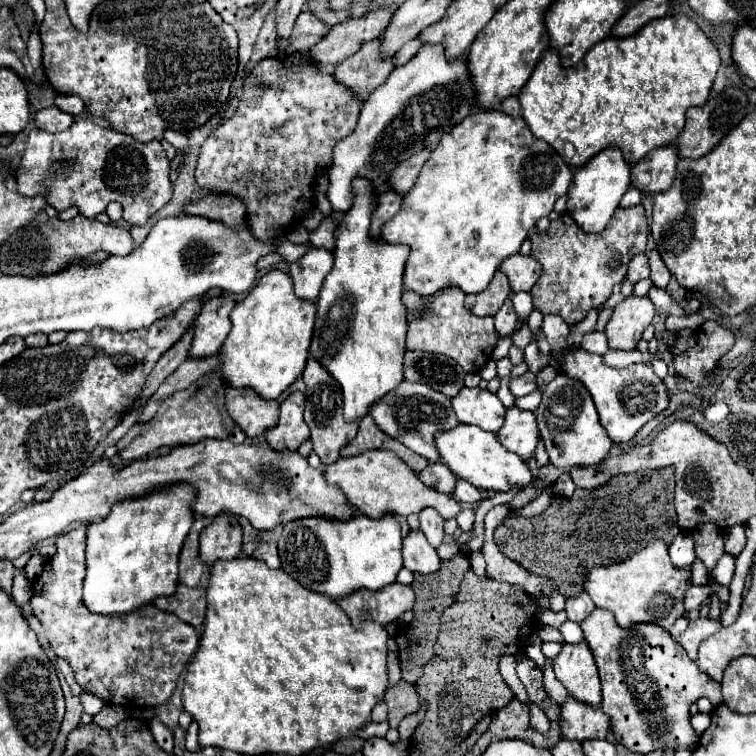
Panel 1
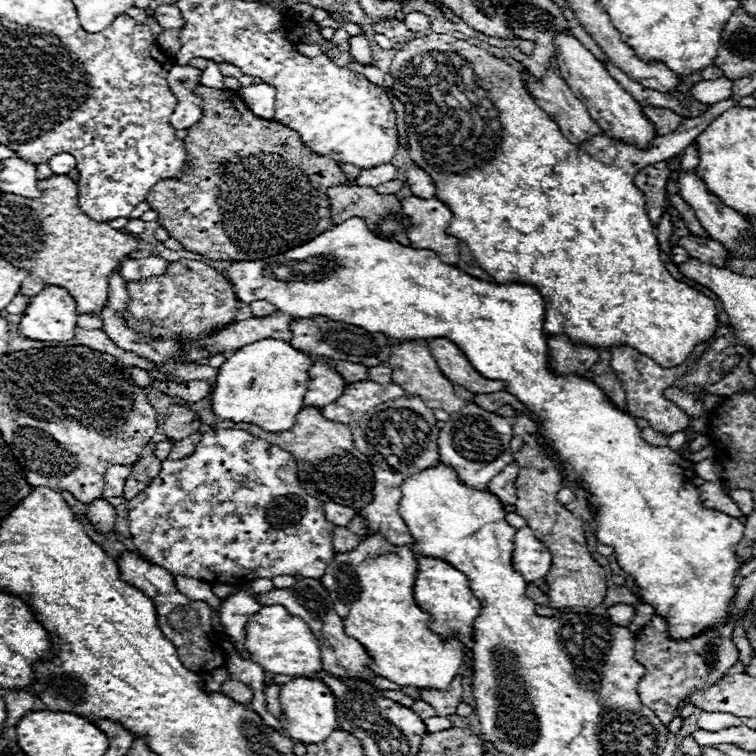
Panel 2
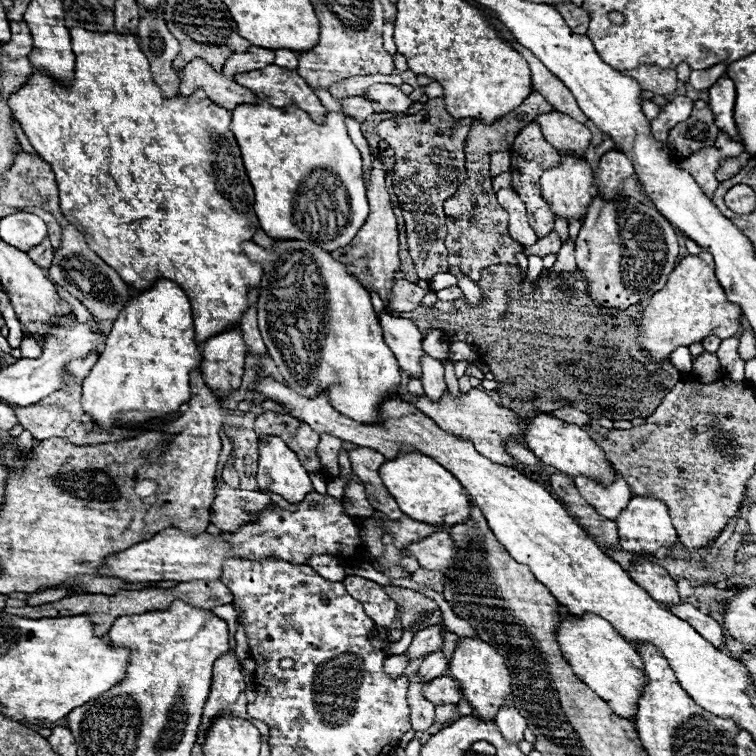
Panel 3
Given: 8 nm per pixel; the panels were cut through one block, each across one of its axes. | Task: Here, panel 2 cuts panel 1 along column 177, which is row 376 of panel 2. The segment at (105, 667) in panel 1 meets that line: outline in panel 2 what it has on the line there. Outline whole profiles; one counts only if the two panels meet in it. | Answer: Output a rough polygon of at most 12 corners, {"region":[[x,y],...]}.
{"region":[[712,338],[684,364],[662,368],[630,346],[612,346],[610,366],[628,410],[668,436],[690,416],[664,390],[692,372]]}

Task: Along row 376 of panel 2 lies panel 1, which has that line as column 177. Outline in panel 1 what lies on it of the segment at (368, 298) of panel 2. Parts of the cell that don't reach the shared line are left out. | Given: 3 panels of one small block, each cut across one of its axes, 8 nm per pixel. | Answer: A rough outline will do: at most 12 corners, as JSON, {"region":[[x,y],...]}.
{"region":[[188,490],[86,528],[82,602],[130,614],[178,586]]}

